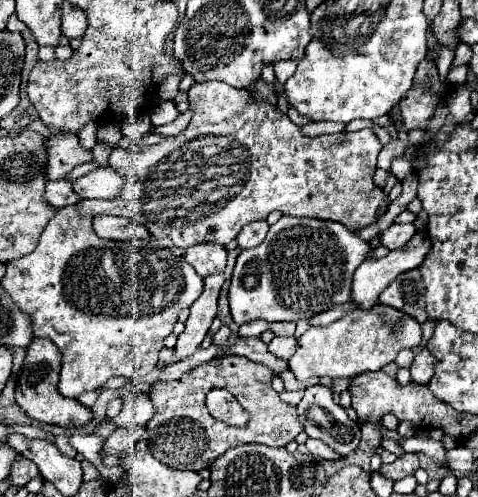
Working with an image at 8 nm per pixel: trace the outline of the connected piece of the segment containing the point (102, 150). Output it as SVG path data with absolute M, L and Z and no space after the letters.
M98 142L98 144L94 146L92 154L94 154L94 162L98 164L98 168L106 168L106 166L108 166L108 156L110 156L110 152L112 152L112 146L108 146L108 144Z

